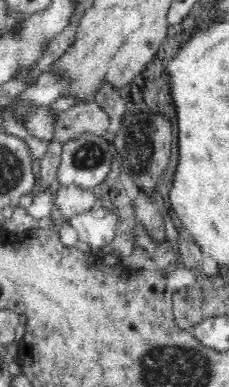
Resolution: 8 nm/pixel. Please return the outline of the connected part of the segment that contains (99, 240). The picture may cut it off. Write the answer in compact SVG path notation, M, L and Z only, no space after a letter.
M101 206L80 212L72 216L68 222L78 236L79 244L87 244L94 248L102 248L108 244L120 225L114 212Z

